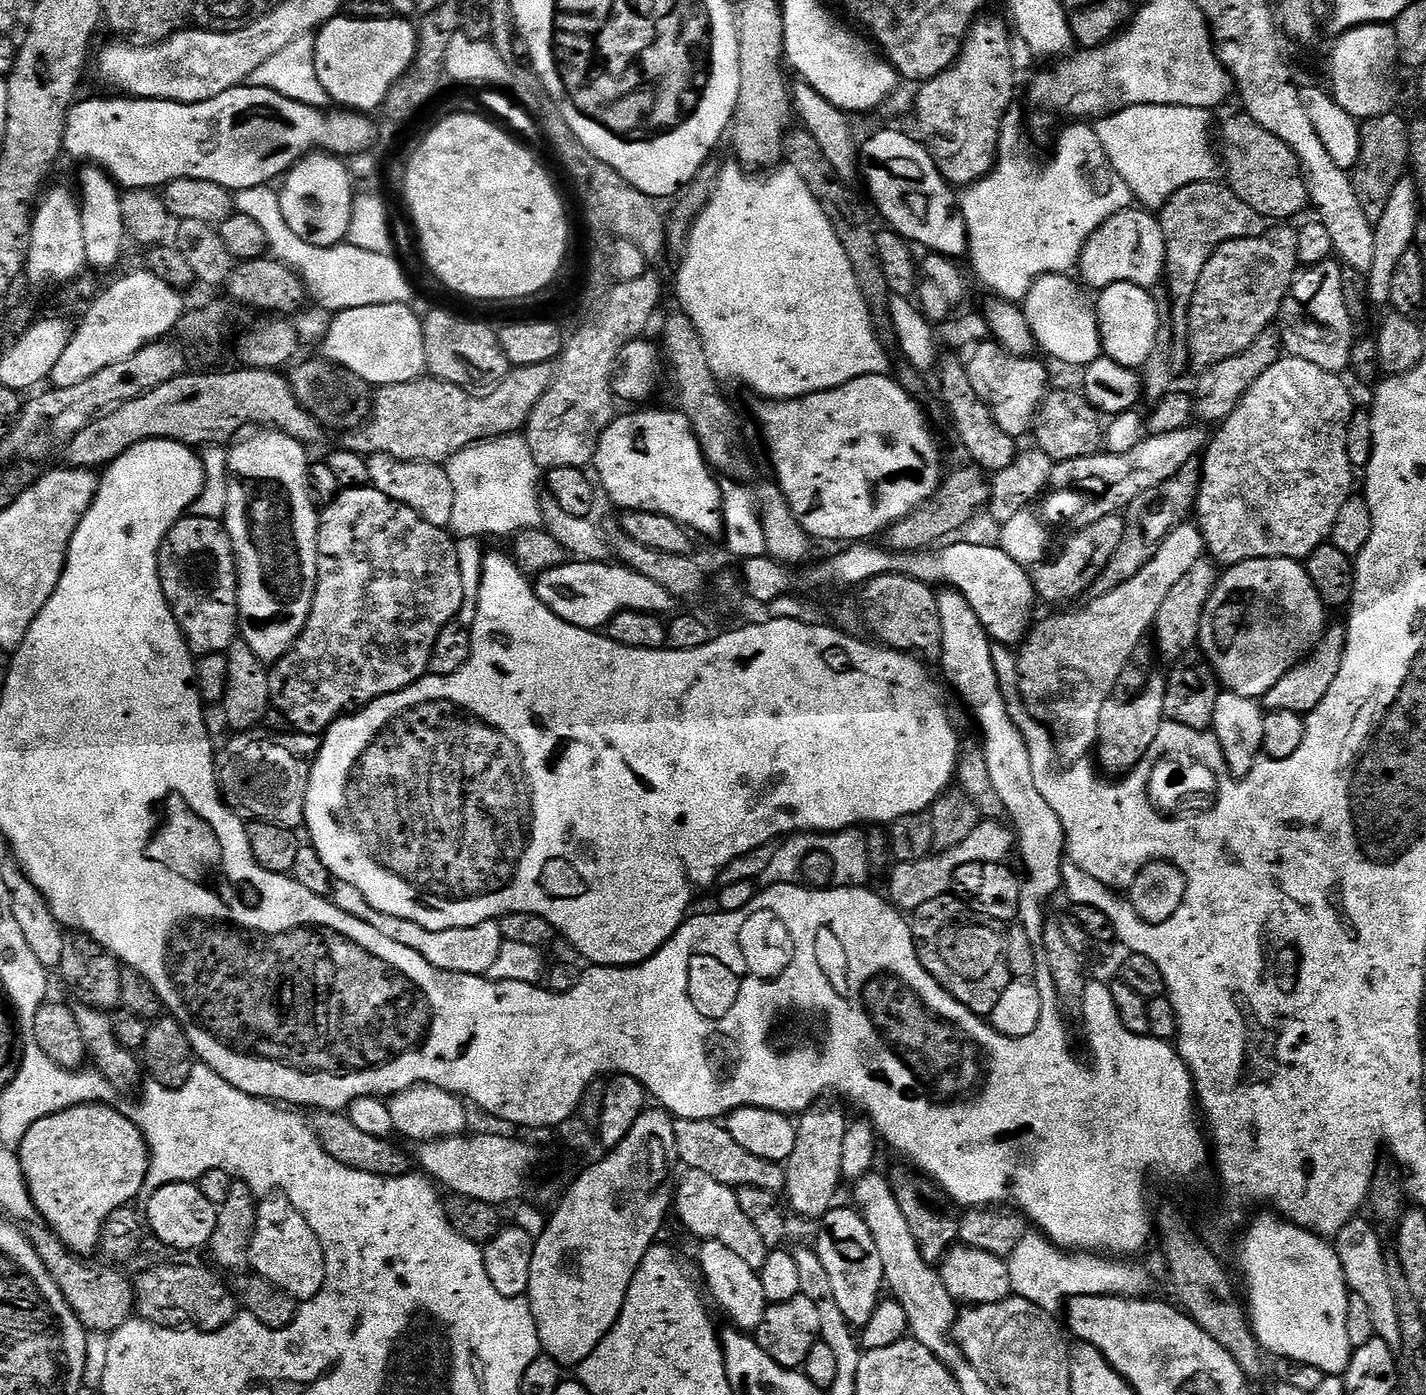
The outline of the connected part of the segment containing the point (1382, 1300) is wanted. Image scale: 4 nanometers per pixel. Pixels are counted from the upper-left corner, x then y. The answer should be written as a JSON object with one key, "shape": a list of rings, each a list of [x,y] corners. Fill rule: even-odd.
{"shape":[[[1357,1218],[1348,1224],[1343,1224],[1335,1233],[1334,1247],[1342,1262],[1342,1270],[1349,1289],[1354,1293],[1355,1299],[1357,1296],[1368,1307],[1368,1316],[1376,1327],[1375,1335],[1380,1338],[1396,1338],[1400,1335],[1401,1308],[1392,1304],[1392,1296],[1389,1296],[1388,1284],[1384,1279],[1383,1264],[1378,1253],[1385,1249],[1385,1245],[1372,1233],[1373,1225],[1365,1220]]]}

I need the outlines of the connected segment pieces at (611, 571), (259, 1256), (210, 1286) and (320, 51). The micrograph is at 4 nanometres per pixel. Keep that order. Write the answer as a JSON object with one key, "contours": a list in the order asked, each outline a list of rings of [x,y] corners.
{"contours":[[[[576,558],[539,573],[534,587],[538,598],[554,615],[579,628],[603,629],[614,614],[627,608],[657,614],[673,611],[674,597],[665,588],[619,562]]],[[[269,1196],[272,1196],[269,1200],[261,1199],[256,1209],[256,1229],[248,1247],[251,1271],[287,1292],[297,1302],[314,1298],[326,1279],[324,1251],[316,1237],[317,1229],[297,1205],[289,1202],[287,1196]]],[[[164,1264],[161,1268],[148,1268],[140,1277],[135,1277],[135,1315],[151,1324],[161,1324],[163,1328],[184,1328],[195,1326],[201,1332],[217,1332],[226,1327],[238,1315],[238,1300],[233,1289],[228,1288],[208,1268],[195,1268],[192,1264]]],[[[341,14],[330,22],[326,22],[315,33],[314,39],[316,45],[314,46],[314,70],[318,70],[318,82],[322,82],[322,90],[326,90],[326,94],[330,94],[332,101],[335,105],[341,104],[344,108],[357,108],[360,112],[372,112],[383,105],[387,95],[390,94],[391,87],[394,86],[404,74],[408,72],[416,58],[417,49],[417,25],[408,18],[389,18],[386,20],[357,20],[347,14]]]]}

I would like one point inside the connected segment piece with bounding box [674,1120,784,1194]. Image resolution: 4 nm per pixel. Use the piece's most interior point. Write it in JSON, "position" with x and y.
{"position":[705,1146]}

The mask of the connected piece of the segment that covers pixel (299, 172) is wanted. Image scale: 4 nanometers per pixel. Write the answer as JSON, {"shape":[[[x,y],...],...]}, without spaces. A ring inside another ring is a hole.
{"shape":[[[317,150],[305,156],[303,160],[299,160],[283,177],[282,185],[284,184],[284,188],[279,189],[280,205],[282,206],[282,214],[286,218],[286,226],[290,226],[290,230],[294,230],[294,234],[298,234],[298,238],[302,238],[314,246],[333,248],[335,244],[345,243],[350,230],[351,208],[354,197],[352,180],[354,181],[354,176],[349,165],[339,156]]]}

